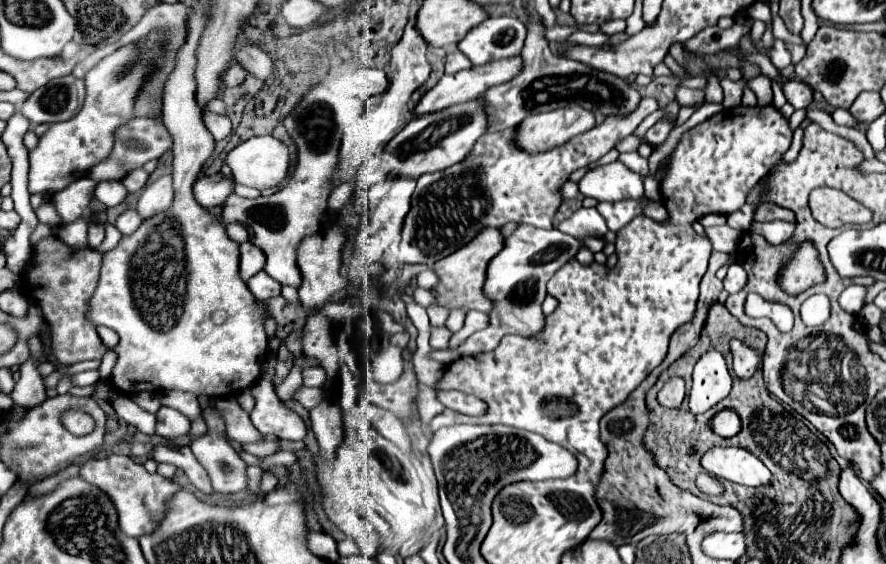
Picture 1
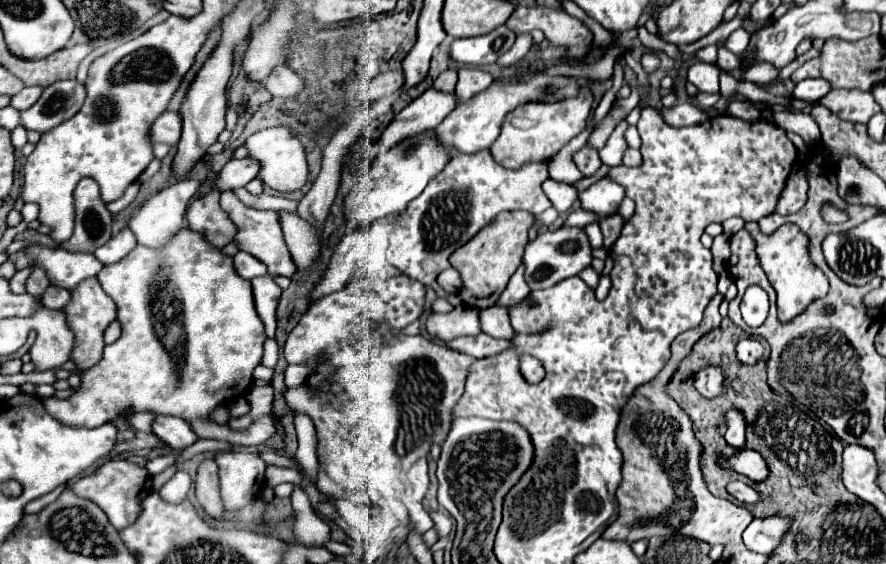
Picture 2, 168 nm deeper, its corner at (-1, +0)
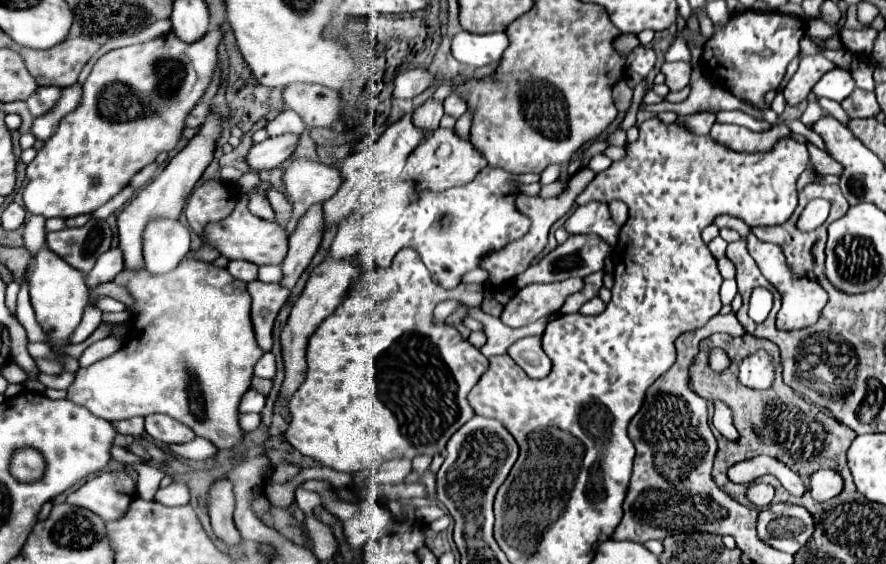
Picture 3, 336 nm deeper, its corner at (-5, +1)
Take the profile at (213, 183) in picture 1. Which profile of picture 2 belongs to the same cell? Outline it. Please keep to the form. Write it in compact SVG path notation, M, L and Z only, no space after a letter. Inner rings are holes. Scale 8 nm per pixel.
M250 157L244 159L232 159L224 165L224 169L216 175L214 179L214 189L224 193L224 191L234 191L238 187L244 187L248 181L252 181L258 173L258 163L252 161Z

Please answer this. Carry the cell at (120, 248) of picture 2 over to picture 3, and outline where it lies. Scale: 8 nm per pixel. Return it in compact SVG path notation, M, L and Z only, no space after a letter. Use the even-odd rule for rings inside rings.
M112 248L98 258L96 266L86 276L86 284L88 284L88 288L96 288L104 282L112 282L114 276L118 276L118 272L122 272L122 270L124 270L122 252L118 248Z

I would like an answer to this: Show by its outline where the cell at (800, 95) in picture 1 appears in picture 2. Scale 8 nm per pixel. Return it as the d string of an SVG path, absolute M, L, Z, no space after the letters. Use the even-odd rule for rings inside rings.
M804 79L804 81L796 83L792 97L794 99L802 99L802 101L810 101L810 103L816 103L828 91L830 91L828 81L824 81L824 79Z

